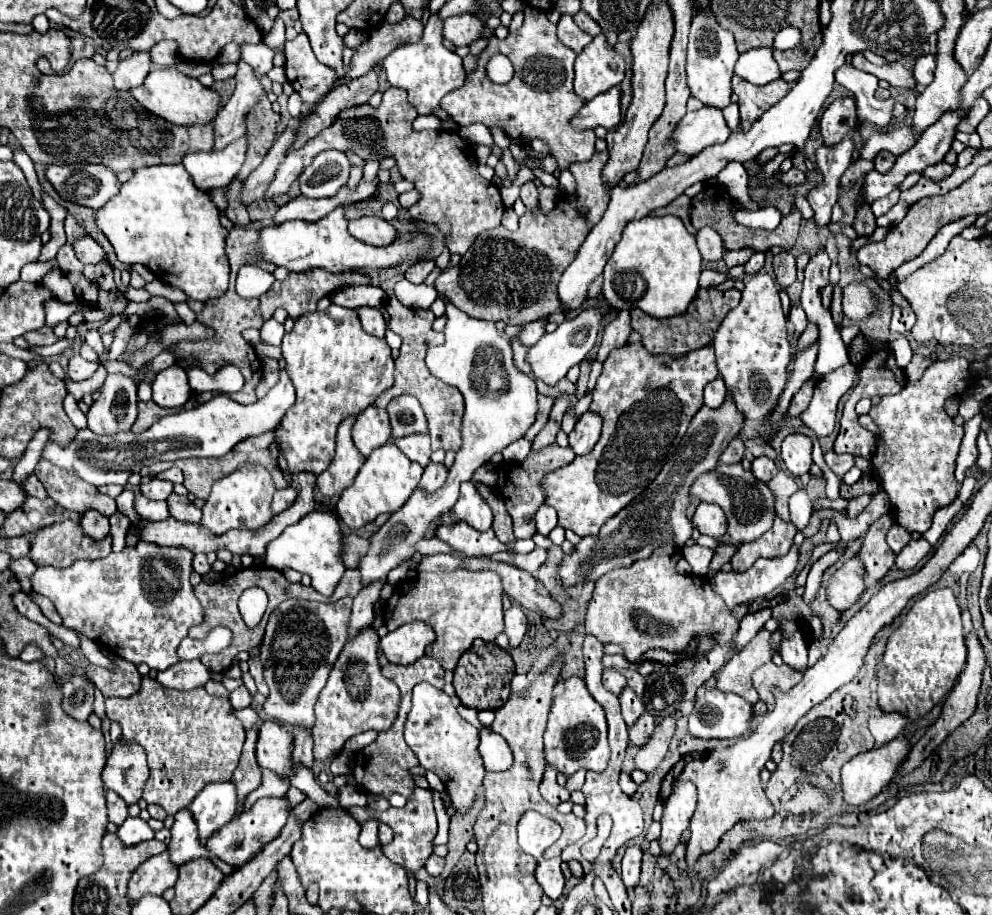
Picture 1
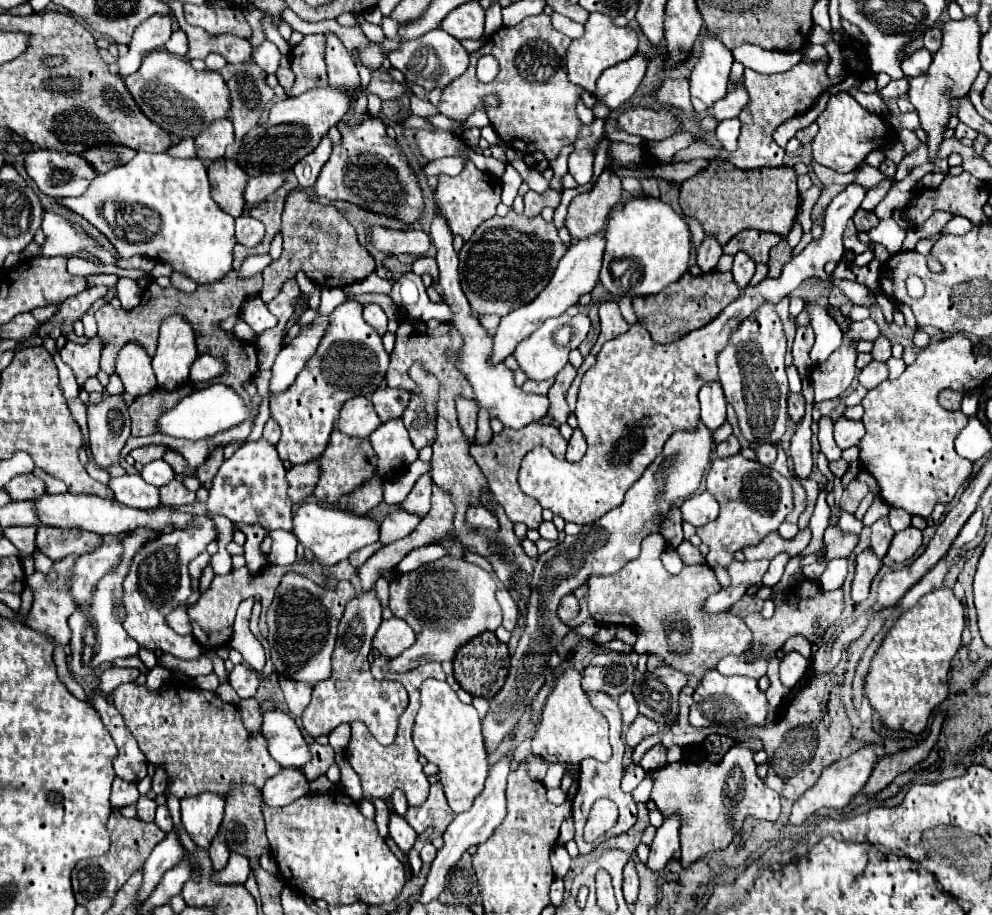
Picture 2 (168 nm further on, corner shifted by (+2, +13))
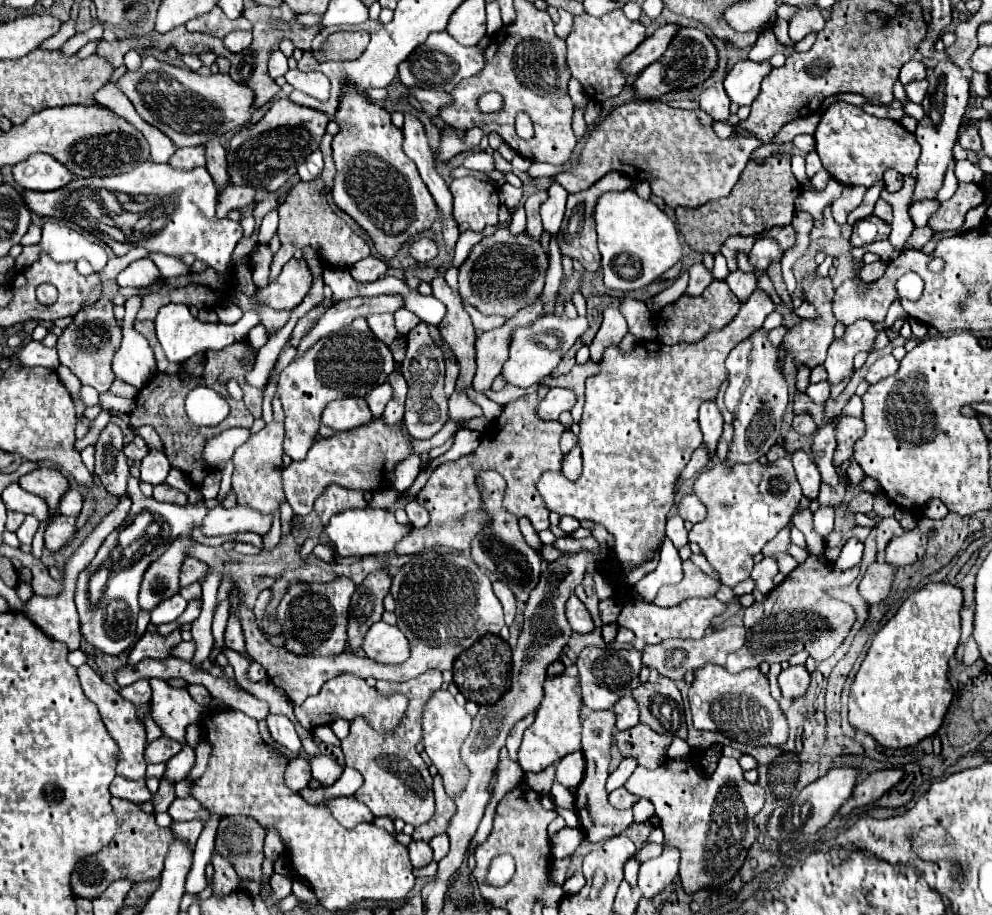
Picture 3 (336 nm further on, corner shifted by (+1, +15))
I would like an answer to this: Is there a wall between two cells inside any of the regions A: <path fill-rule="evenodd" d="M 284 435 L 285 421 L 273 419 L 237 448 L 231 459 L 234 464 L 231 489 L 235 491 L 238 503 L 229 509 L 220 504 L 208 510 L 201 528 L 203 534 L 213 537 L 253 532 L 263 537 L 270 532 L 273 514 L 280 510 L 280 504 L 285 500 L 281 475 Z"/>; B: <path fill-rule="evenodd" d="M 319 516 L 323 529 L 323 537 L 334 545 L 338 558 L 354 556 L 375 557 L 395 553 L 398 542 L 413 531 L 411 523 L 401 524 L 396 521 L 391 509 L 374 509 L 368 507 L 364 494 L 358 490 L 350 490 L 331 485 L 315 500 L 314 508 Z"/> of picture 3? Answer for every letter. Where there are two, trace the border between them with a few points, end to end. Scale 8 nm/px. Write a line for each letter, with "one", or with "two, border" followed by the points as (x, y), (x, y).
A: two, border (238, 503), (246, 503), (257, 511), (272, 515)
B: two, border (367, 507), (350, 508), (341, 511), (334, 515), (324, 527)

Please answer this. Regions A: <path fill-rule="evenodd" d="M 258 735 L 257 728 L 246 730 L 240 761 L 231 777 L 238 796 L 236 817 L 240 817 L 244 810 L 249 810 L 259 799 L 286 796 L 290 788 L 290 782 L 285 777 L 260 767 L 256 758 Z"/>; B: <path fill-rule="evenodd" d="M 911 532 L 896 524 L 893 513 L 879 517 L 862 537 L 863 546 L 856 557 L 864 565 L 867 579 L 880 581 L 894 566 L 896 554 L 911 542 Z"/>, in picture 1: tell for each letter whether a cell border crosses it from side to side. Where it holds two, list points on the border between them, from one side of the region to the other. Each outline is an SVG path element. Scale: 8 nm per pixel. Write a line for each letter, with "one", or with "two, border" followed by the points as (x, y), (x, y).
A: two, border (262, 768), (258, 785), (243, 800), (244, 809)
B: two, border (896, 524), (885, 536), (886, 543), (896, 553)

